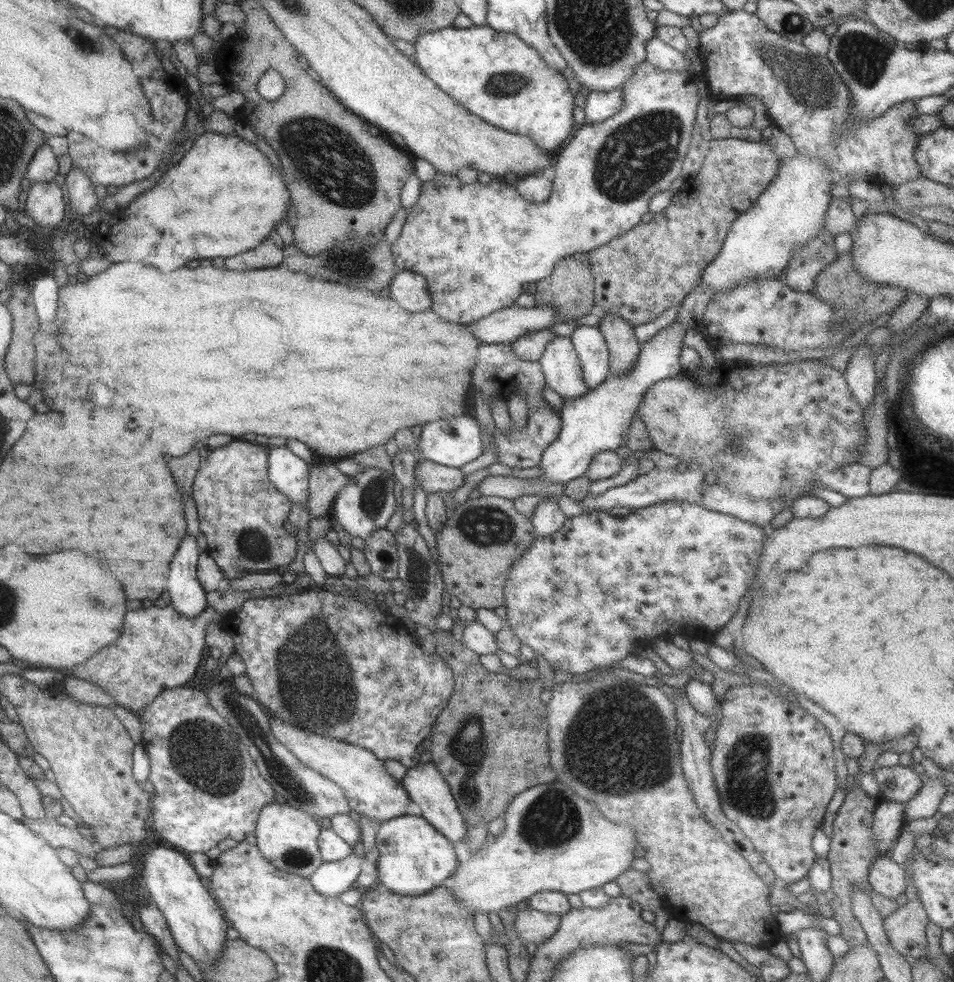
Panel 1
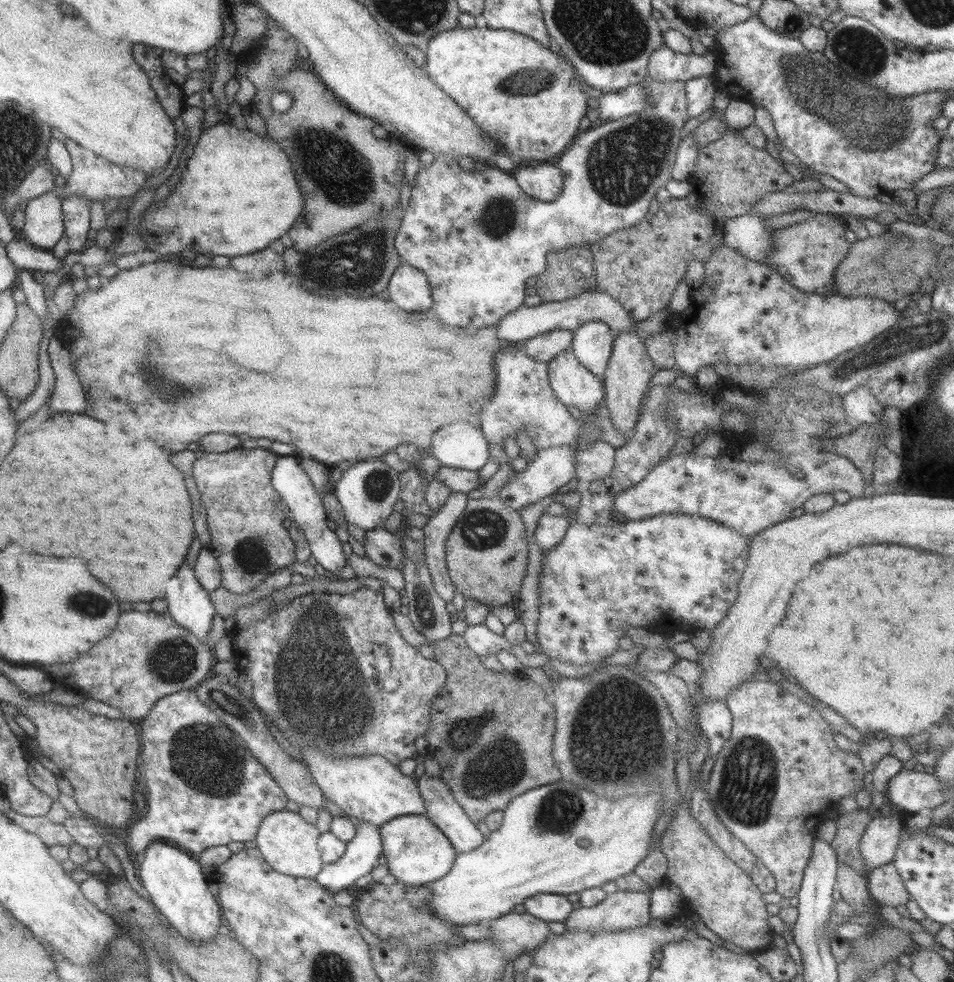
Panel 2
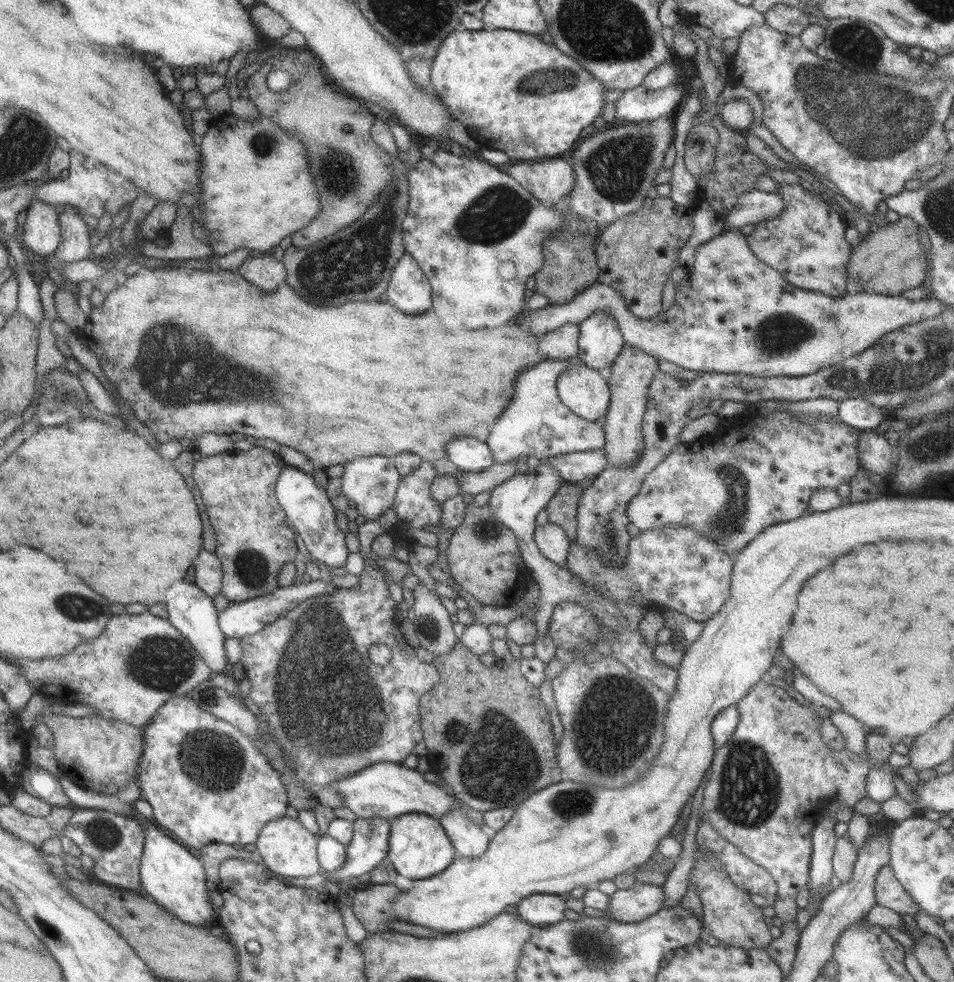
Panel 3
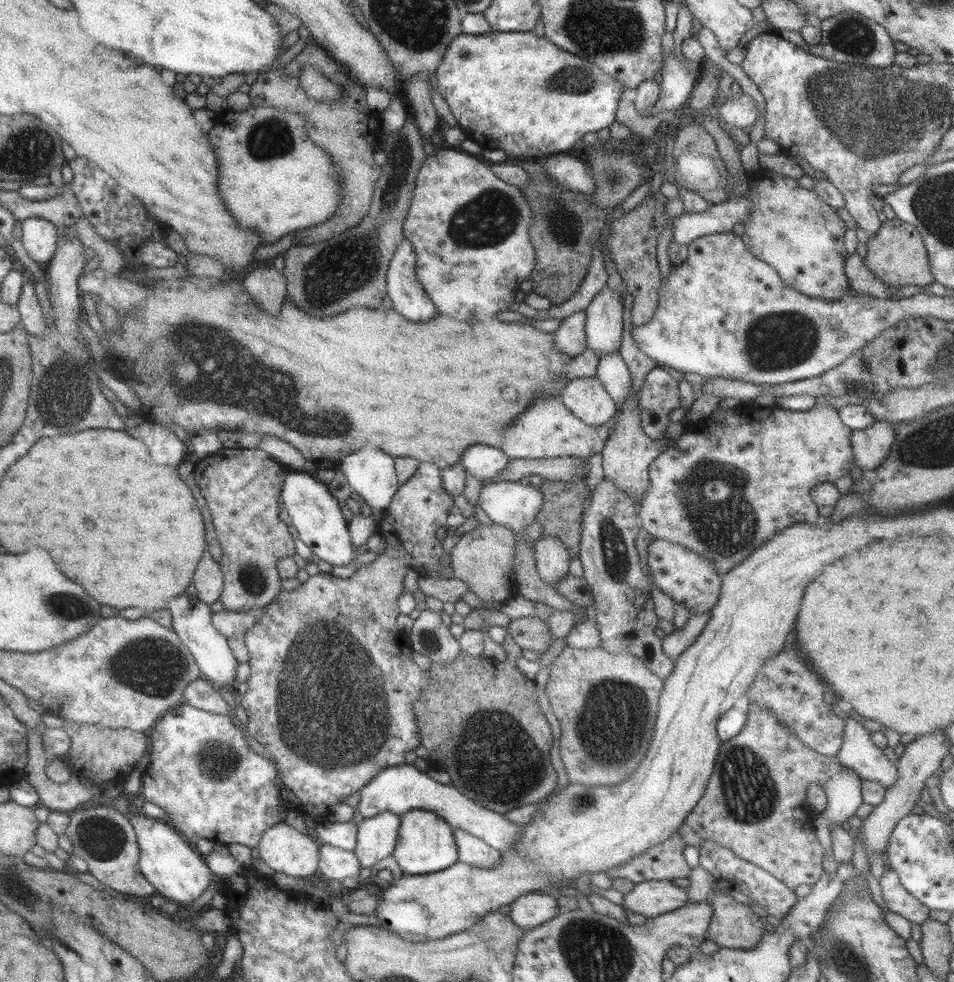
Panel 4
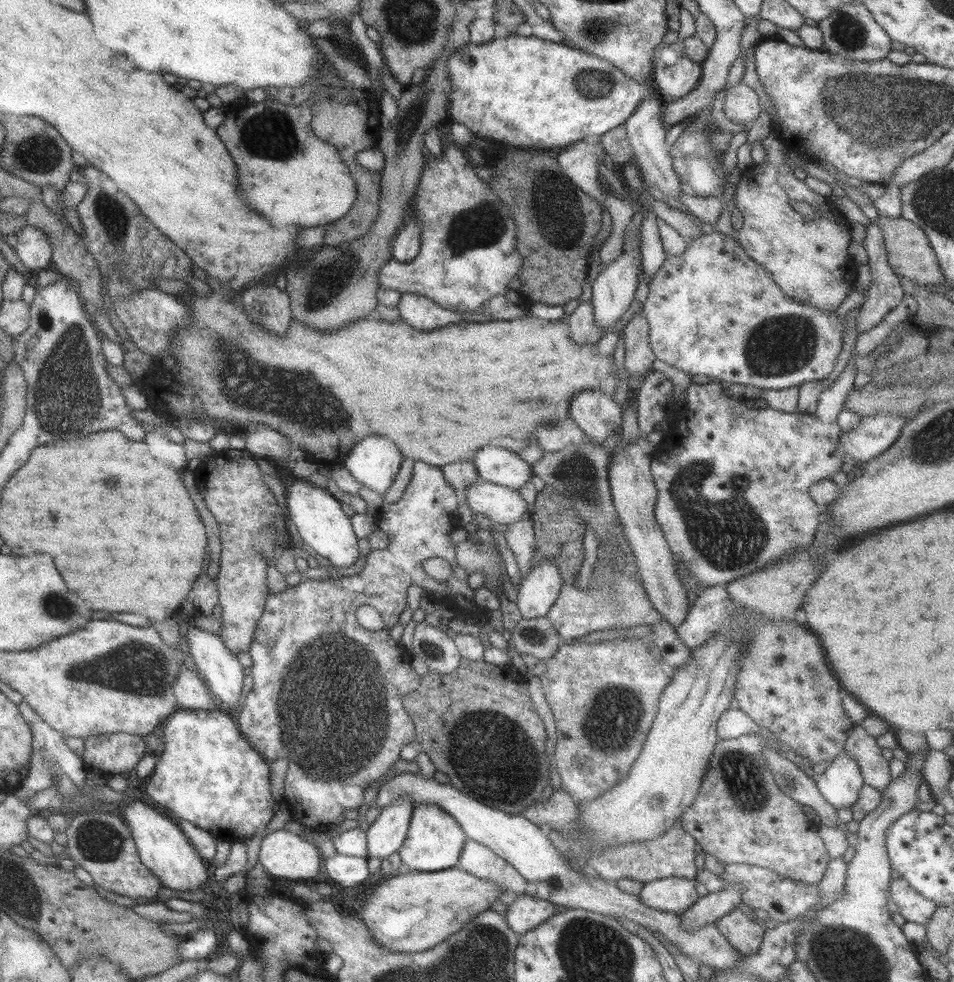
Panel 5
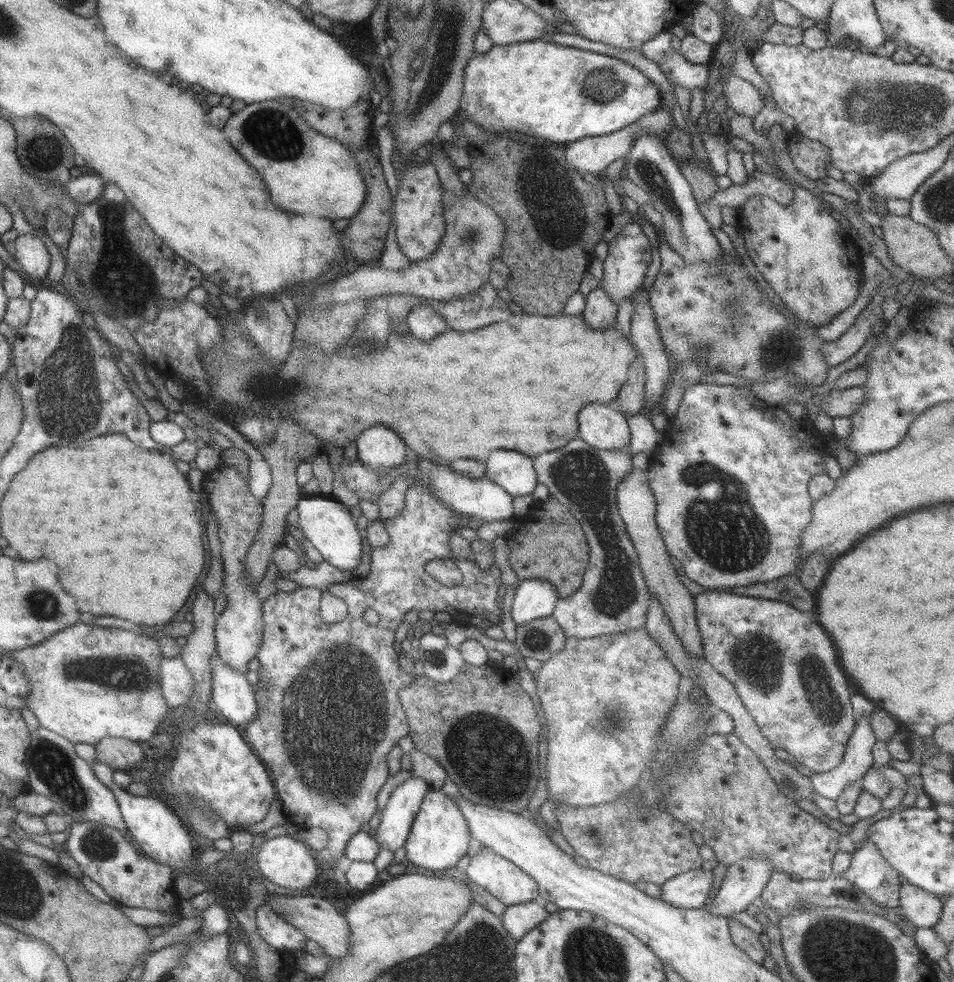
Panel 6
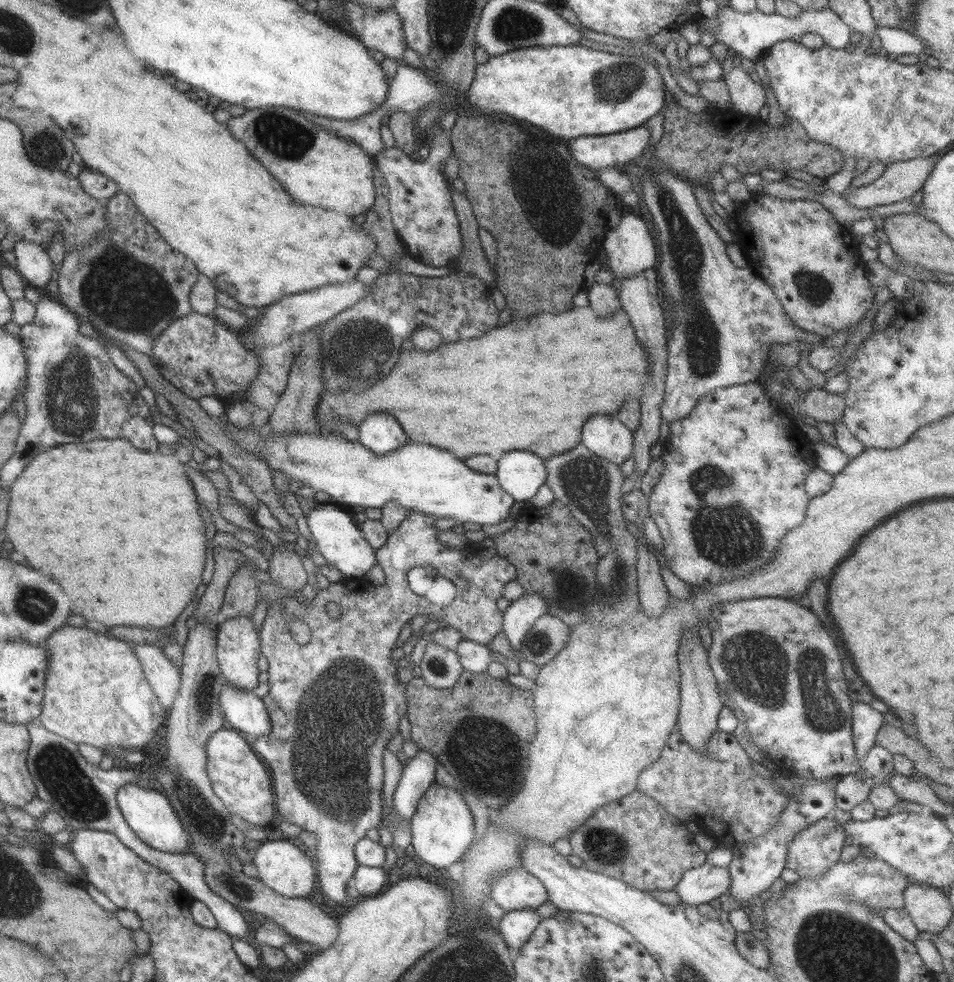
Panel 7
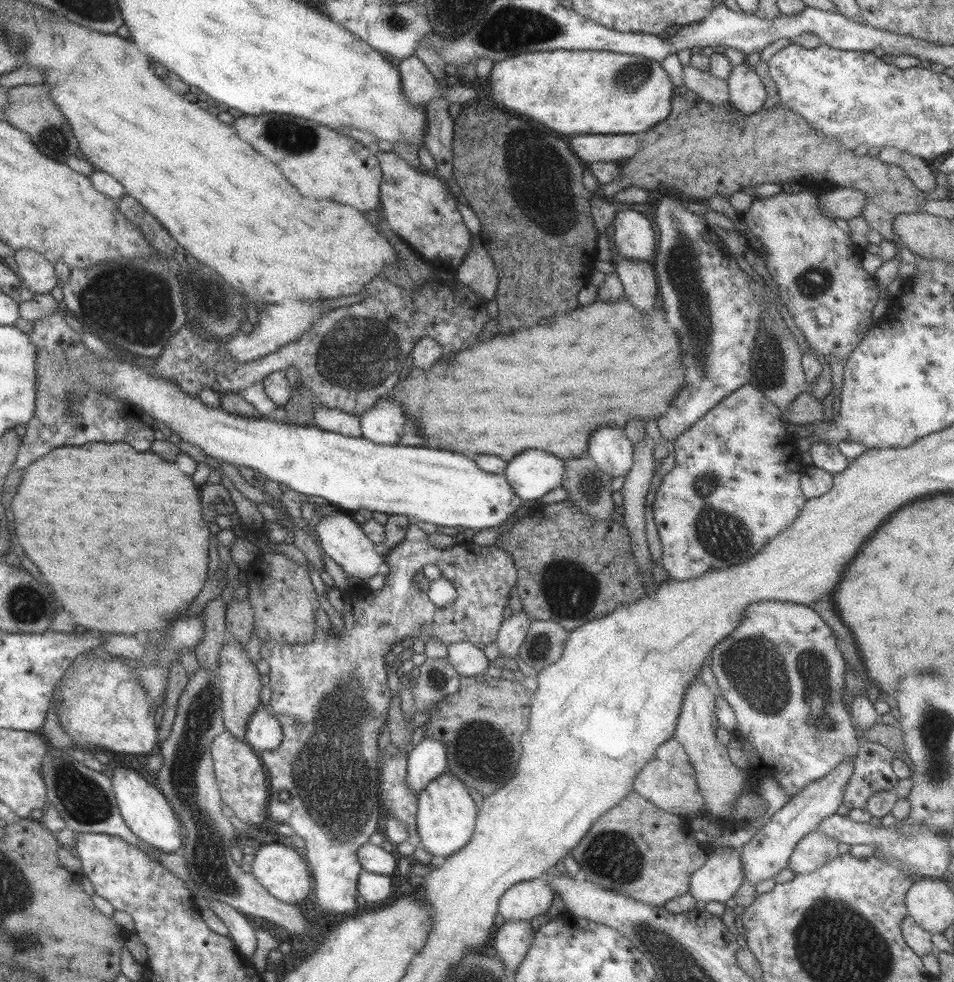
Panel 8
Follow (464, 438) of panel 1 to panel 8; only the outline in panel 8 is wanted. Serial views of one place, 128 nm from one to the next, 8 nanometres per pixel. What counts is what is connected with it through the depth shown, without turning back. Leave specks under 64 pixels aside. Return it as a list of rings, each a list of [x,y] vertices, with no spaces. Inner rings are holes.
[[[525,450],[506,461],[504,477],[522,500],[537,501],[547,491],[560,486],[564,459],[543,450]]]

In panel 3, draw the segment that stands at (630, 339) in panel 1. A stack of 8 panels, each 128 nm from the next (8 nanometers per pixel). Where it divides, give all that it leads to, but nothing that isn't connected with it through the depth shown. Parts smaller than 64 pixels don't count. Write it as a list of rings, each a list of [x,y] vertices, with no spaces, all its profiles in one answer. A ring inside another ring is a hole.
[[[625,343],[608,372],[604,373],[610,392],[609,408],[602,420],[606,467],[632,465],[641,452],[643,448],[641,421],[646,410],[646,394],[649,383],[657,371],[658,362],[654,356]]]

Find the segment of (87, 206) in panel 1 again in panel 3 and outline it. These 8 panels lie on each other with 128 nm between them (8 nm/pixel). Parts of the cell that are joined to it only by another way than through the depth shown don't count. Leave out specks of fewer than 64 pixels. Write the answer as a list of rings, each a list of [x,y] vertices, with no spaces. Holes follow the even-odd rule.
[[[70,205],[62,208],[58,214],[58,223],[60,241],[52,255],[60,262],[59,266],[63,266],[63,263],[91,258],[92,245],[89,237],[92,232],[88,224]]]

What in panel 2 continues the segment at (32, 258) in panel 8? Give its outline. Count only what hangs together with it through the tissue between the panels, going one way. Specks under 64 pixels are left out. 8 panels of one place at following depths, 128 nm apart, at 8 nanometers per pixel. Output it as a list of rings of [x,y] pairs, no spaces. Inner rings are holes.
[[[55,190],[30,198],[21,227],[23,239],[35,246],[51,249],[64,232],[61,201]]]

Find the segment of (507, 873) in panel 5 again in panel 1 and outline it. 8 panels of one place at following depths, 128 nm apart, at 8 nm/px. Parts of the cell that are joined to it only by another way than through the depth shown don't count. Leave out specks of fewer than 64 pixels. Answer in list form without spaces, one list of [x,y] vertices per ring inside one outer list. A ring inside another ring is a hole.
[[[432,762],[428,764],[418,763],[407,769],[405,776],[399,781],[403,785],[403,790],[407,793],[409,801],[415,802],[421,809],[423,818],[437,833],[443,835],[447,840],[453,842],[464,842],[465,821],[457,811],[457,805],[451,795],[449,786],[445,783],[443,776],[435,769]]]

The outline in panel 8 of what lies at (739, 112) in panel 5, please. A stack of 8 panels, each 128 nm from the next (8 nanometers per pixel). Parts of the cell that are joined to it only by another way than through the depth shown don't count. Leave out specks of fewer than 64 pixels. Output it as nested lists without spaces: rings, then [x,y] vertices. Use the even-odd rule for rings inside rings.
[[[746,63],[733,66],[726,78],[729,102],[743,114],[761,111],[763,101],[767,98],[765,88],[754,69]]]

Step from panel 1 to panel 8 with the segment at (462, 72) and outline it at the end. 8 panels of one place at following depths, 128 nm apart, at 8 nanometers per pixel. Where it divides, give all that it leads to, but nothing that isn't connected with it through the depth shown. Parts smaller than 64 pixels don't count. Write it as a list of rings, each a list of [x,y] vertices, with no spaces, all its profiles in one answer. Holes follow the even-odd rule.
[[[557,49],[509,55],[494,62],[487,80],[487,96],[493,102],[501,104],[505,111],[529,116],[563,136],[635,133],[641,135],[669,114],[671,91],[676,88],[669,81],[660,62],[606,50]]]

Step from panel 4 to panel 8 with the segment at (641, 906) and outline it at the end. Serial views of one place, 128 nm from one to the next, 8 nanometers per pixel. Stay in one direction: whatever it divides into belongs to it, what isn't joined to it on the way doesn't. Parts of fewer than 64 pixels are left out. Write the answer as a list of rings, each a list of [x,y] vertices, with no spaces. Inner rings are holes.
[[[738,849],[731,853],[712,853],[689,877],[688,894],[703,905],[711,901],[725,903],[743,881]]]

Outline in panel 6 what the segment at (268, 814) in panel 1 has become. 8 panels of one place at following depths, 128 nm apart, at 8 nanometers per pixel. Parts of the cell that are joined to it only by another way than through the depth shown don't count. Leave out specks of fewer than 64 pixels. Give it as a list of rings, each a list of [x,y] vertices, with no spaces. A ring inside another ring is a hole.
[[[291,835],[265,839],[256,854],[256,871],[278,887],[305,893],[317,876],[309,849]]]

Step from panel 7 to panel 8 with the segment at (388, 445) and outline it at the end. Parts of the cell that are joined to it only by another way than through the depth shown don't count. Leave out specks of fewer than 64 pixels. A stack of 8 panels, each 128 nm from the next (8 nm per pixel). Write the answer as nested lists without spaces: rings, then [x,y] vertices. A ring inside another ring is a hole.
[[[395,402],[377,403],[359,417],[361,437],[375,444],[395,444],[403,434],[405,416]]]

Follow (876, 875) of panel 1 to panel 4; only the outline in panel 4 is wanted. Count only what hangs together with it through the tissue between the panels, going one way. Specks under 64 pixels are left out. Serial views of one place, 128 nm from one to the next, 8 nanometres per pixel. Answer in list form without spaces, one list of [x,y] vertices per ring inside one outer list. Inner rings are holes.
[[[887,867],[883,871],[882,877],[879,877],[878,882],[883,904],[891,912],[897,913],[909,922],[918,925],[928,919],[929,908],[923,906],[903,889],[897,873],[893,869]]]

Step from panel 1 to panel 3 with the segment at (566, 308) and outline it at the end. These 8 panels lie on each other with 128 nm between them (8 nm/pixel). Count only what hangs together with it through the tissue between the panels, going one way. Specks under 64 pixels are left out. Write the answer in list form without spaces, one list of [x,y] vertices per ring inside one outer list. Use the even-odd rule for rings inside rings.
[[[562,197],[560,204],[549,204],[549,207],[562,207],[564,222],[542,242],[544,263],[541,269],[535,272],[535,291],[547,298],[549,305],[561,305],[570,302],[577,294],[583,292],[591,284],[596,283],[599,268],[594,255],[594,244],[600,229],[592,220],[583,220],[572,214]]]

